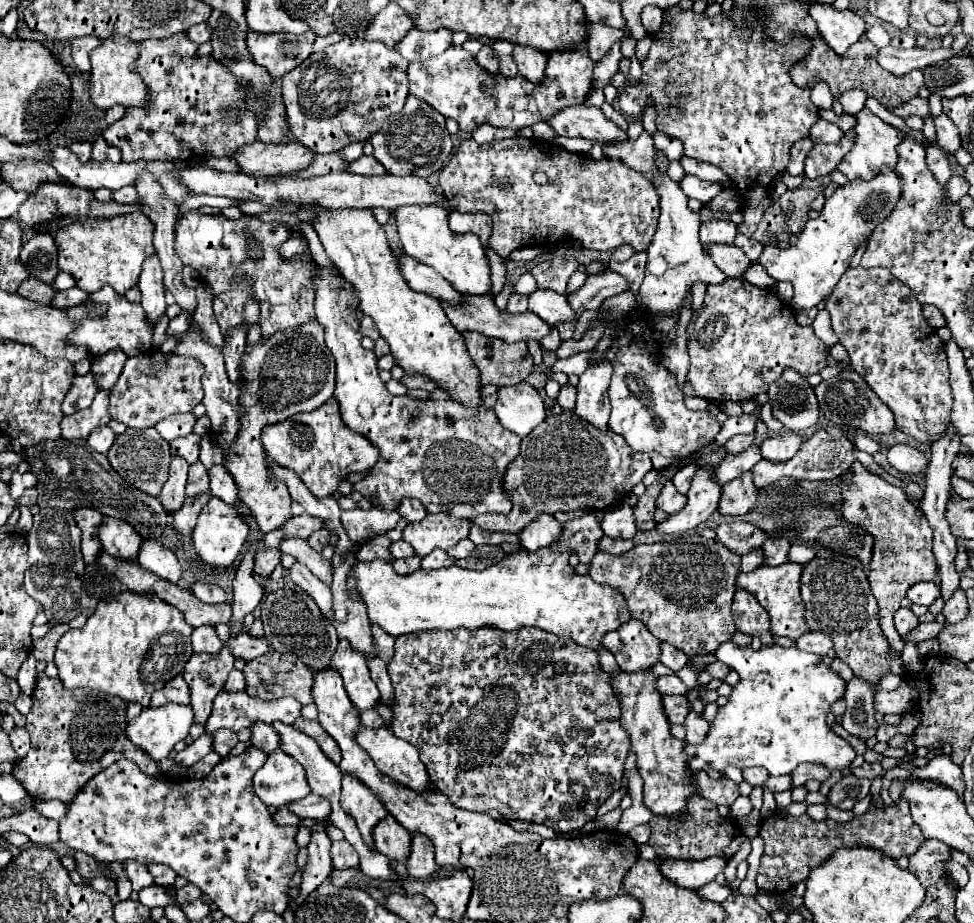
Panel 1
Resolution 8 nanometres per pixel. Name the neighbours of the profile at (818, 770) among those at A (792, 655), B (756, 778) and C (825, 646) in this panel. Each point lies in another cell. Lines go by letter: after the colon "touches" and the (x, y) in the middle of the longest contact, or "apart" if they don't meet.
A: touches (811, 761)
B: apart
C: apart

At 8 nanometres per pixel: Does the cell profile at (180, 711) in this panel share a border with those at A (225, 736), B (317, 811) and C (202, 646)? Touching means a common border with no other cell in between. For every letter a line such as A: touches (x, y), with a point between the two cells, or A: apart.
A: apart
B: apart
C: apart

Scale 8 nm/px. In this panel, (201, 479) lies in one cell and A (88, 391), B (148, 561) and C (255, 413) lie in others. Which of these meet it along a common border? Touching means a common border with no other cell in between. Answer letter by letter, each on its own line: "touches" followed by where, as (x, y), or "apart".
A: apart
B: apart
C: apart

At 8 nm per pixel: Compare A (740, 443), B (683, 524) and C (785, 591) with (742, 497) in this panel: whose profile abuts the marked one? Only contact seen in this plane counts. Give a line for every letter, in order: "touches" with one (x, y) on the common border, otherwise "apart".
A: apart
B: touches (719, 498)
C: apart

